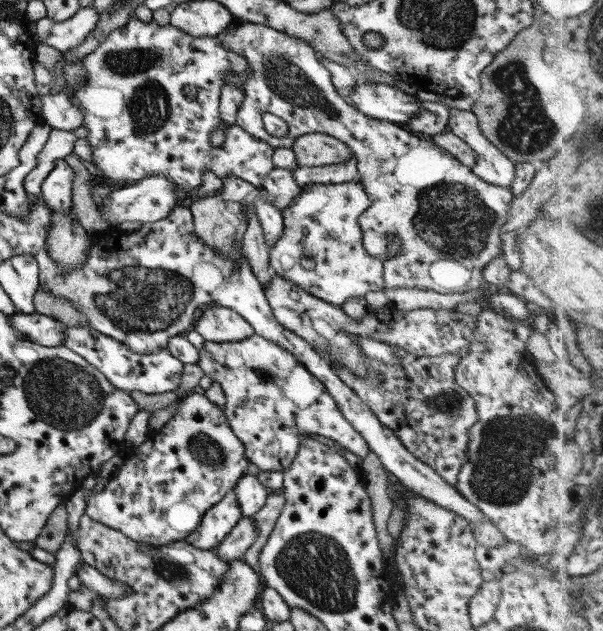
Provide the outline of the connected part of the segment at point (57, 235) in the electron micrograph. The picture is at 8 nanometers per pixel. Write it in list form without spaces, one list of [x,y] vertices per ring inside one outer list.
[[[55,159],[53,170],[49,171],[40,186],[44,207],[50,210],[50,225],[48,226],[44,247],[48,257],[62,270],[83,266],[86,261],[86,252],[92,241],[71,211],[73,177],[72,168],[63,159]]]

